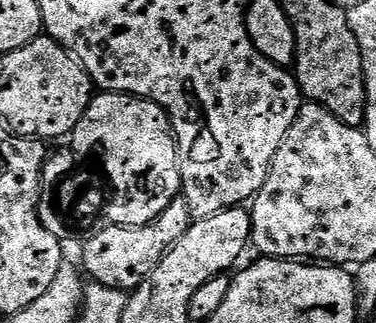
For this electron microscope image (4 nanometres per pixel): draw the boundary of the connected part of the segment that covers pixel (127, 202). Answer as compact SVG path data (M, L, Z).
M119 91L97 92L82 119L78 119L71 131L70 148L77 155L97 153L104 164L104 173L112 184L113 193L106 205L108 225L142 227L158 219L158 215L162 215L162 211L166 211L166 207L170 207L170 203L181 196L180 150L176 148L176 137L172 134L172 120L168 118L168 112L158 107L158 103L147 101L145 97L134 97L131 93Z

